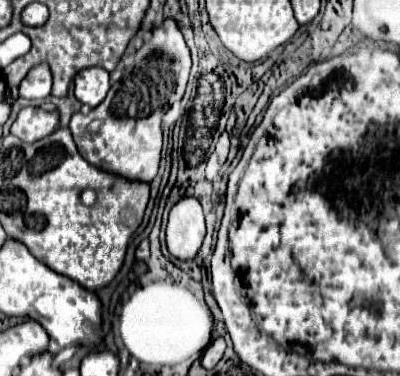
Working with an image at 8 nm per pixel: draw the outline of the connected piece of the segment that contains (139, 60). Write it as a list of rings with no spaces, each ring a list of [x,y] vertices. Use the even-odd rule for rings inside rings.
[[[165,20],[157,30],[153,30],[151,42],[145,42],[145,46],[137,50],[129,78],[121,78],[113,84],[107,98],[89,114],[73,114],[69,130],[79,154],[103,172],[111,172],[127,180],[151,182],[157,176],[161,160],[161,118],[173,102],[183,98],[189,70],[191,54],[183,34],[173,20]],[[93,120],[101,120],[95,134],[87,130]]]

